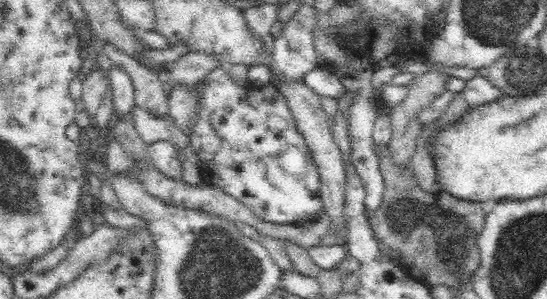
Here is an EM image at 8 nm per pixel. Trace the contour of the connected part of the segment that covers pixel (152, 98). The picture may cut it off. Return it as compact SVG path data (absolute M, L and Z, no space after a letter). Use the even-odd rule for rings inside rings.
M101 40L101 43L108 62L122 69L130 77L135 104L157 116L168 113L169 99L164 95L162 82L157 77L157 70L142 66L134 56L120 50L109 40Z

